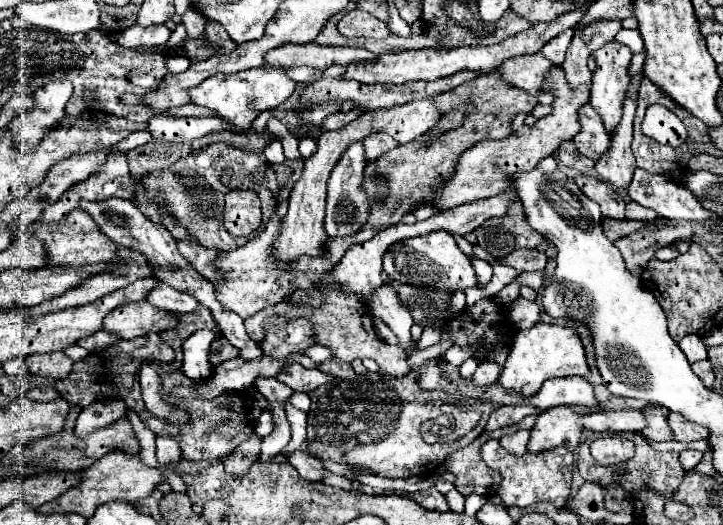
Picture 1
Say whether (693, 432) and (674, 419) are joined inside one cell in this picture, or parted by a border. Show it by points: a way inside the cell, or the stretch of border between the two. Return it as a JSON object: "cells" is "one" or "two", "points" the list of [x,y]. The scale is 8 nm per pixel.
{"cells":"one","points":[[683,427]]}

